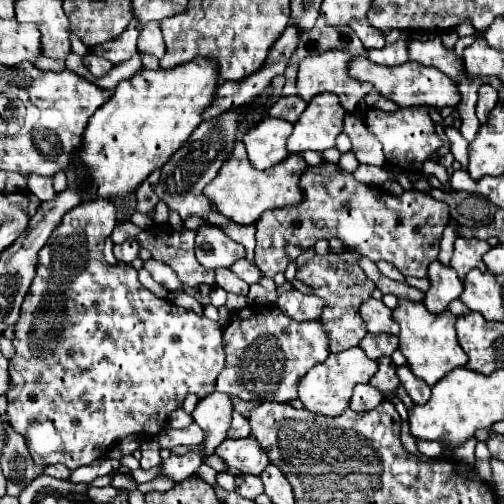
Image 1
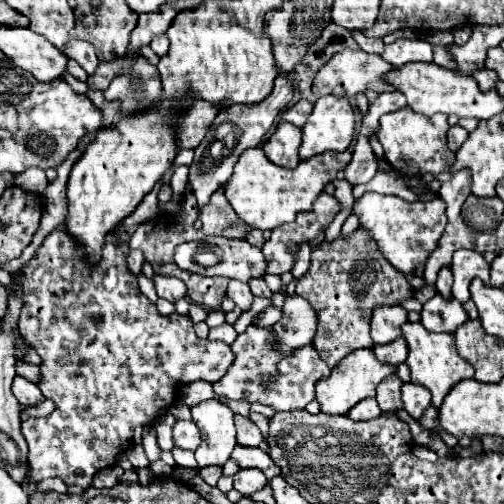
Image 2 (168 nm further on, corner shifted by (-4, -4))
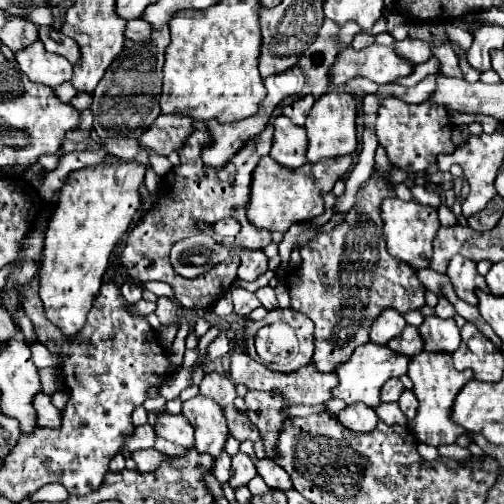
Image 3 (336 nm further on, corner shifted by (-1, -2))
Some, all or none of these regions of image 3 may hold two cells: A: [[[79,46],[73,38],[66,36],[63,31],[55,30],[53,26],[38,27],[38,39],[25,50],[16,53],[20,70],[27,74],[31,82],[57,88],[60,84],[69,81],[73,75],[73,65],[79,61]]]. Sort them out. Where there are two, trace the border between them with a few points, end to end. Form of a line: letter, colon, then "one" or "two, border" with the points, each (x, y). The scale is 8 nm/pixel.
A: two, border (38, 38), (48, 51), (57, 53), (73, 64)

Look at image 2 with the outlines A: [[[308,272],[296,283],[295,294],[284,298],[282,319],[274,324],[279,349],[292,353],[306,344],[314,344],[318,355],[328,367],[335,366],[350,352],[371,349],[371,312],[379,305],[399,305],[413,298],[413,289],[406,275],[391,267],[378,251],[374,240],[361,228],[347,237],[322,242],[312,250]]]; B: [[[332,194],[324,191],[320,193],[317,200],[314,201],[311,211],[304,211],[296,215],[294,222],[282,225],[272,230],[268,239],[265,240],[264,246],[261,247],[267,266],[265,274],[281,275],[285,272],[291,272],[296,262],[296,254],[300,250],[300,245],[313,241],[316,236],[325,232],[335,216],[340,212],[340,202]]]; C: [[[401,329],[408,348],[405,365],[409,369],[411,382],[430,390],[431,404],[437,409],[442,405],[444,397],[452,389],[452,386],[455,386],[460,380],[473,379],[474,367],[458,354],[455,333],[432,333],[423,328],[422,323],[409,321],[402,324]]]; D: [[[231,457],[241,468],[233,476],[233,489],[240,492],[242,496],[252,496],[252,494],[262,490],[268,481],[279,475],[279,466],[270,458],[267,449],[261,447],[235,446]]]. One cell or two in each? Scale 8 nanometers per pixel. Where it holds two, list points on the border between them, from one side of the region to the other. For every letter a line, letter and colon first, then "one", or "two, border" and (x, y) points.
A: two, border (295, 293), (301, 295), (315, 311), (316, 330), (313, 342)
B: one
C: one
D: two, border (241, 469), (256, 467), (268, 480)

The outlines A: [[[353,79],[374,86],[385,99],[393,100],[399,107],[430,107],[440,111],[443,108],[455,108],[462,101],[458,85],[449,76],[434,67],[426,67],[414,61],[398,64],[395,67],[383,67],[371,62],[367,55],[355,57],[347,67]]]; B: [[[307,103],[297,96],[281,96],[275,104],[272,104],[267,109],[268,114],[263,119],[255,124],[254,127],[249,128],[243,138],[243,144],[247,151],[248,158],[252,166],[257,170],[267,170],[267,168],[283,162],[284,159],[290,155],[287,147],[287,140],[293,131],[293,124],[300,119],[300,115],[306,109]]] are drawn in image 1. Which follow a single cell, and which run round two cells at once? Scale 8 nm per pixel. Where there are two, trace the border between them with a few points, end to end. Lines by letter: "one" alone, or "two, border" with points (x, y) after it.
A: one
B: two, border (267, 115), (280, 117), (292, 124)

